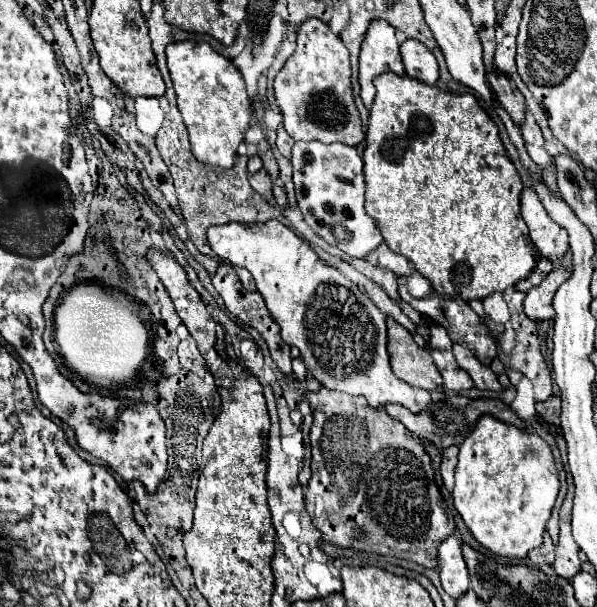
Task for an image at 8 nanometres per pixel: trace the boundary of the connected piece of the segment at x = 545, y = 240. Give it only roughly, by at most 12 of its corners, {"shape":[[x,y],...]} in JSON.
{"shape":[[530,187],[520,193],[520,213],[540,257],[554,268],[568,237]]}

